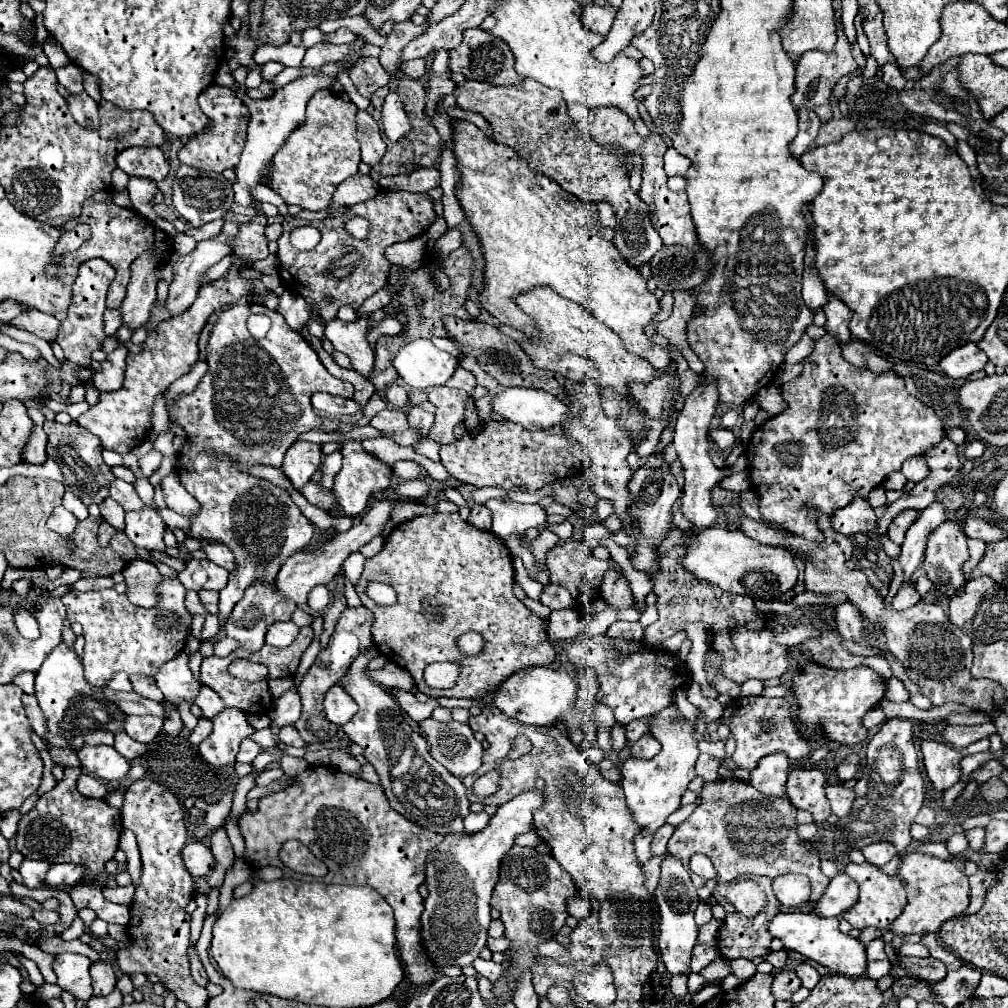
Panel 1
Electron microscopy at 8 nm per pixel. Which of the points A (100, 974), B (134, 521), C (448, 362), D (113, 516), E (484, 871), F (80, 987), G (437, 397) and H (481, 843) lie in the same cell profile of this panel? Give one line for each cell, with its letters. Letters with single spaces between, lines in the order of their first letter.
A
B
C
D
E H
F
G

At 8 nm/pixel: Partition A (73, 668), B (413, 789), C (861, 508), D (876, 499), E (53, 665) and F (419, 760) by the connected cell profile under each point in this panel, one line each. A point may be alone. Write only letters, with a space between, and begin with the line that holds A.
A E
B F
C
D

